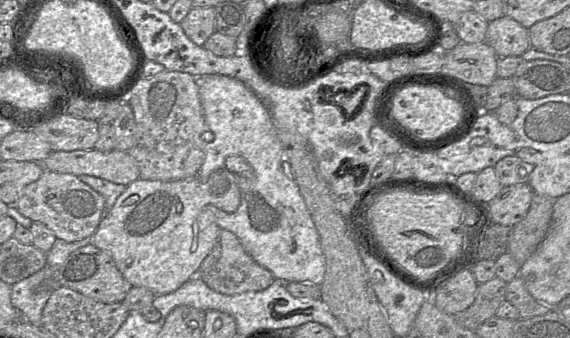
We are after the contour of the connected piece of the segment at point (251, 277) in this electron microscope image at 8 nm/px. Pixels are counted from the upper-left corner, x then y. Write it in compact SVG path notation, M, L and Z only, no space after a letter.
M221 229L219 242L221 256L217 263L210 271L197 274L209 288L221 294L236 295L263 291L274 282L272 273L253 260L232 232Z

